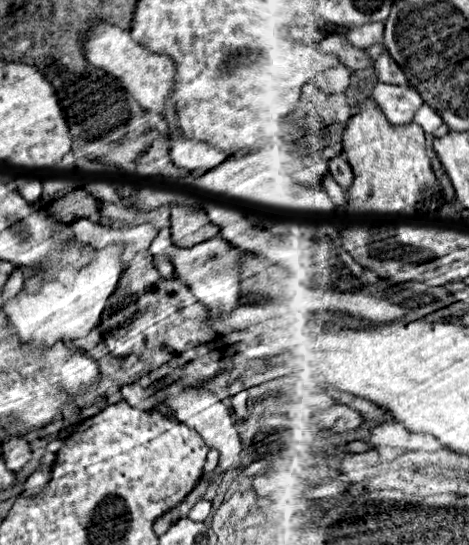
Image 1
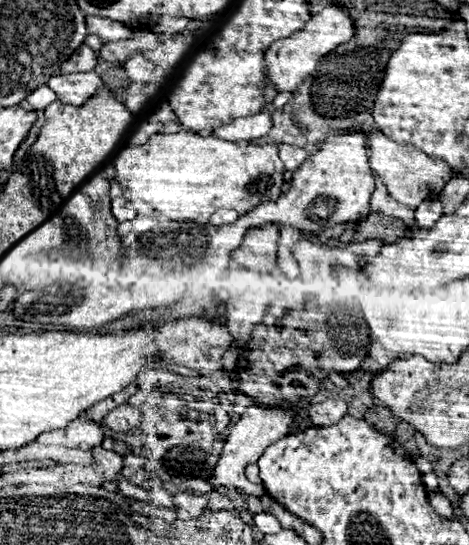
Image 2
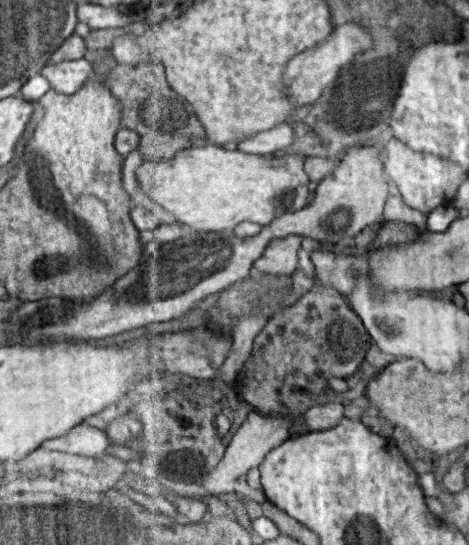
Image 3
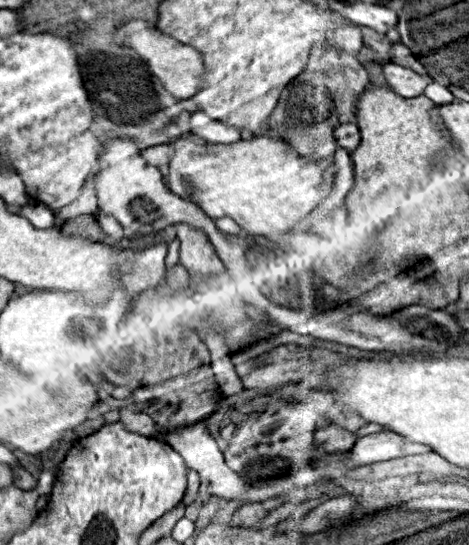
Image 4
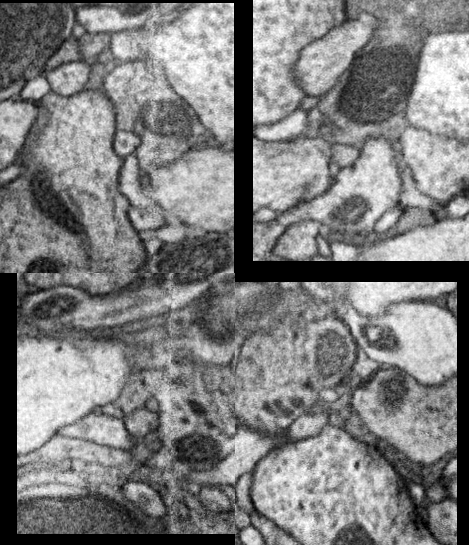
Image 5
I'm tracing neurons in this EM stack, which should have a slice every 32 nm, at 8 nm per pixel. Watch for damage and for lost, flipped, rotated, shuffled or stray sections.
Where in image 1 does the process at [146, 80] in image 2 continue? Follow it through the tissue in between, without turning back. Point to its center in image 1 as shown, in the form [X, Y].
[335, 82]

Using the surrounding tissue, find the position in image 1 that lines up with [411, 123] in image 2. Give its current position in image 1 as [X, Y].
[35, 150]

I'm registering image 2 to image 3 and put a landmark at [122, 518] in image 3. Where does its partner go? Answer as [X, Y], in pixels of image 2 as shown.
[123, 514]

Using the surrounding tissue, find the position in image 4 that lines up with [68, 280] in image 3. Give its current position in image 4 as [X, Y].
[396, 286]

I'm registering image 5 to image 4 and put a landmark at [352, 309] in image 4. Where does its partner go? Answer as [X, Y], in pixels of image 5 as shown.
[127, 286]

